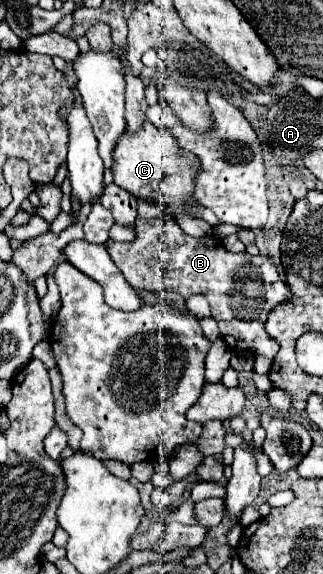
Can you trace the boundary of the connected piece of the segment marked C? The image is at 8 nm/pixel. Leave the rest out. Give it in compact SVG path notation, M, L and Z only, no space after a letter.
M146 120L138 132L124 132L122 140L114 146L114 164L112 164L112 174L114 174L114 184L120 188L128 190L136 198L144 200L154 200L154 202L164 202L172 210L186 210L186 200L194 200L190 194L194 190L194 176L198 174L200 166L194 154L184 152L176 138L168 130L162 130L154 126L154 122Z

